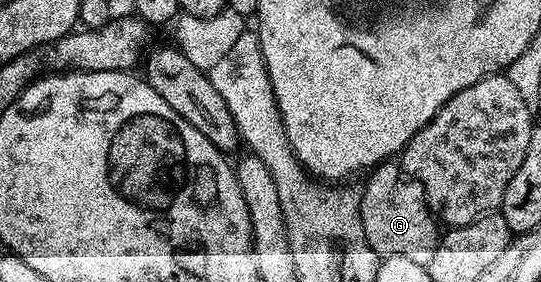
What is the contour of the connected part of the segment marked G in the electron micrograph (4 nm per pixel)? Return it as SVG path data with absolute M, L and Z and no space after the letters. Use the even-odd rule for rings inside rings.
M385 161L371 168L368 184L362 187L360 216L364 240L380 257L406 257L409 261L427 264L434 257L438 242L437 220L434 218L424 190L407 178L396 161Z

